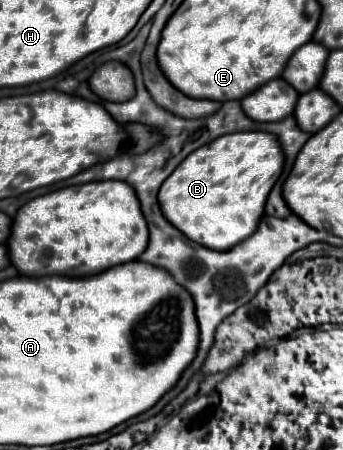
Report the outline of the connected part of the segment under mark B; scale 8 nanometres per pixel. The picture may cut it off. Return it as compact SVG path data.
M236 132L224 134L210 144L200 146L192 154L188 154L178 168L164 180L158 192L158 204L164 218L184 232L196 244L202 244L210 250L230 250L240 240L246 240L256 230L260 216L264 216L264 202L274 182L282 174L284 154L276 144L276 136L268 136L266 132Z

